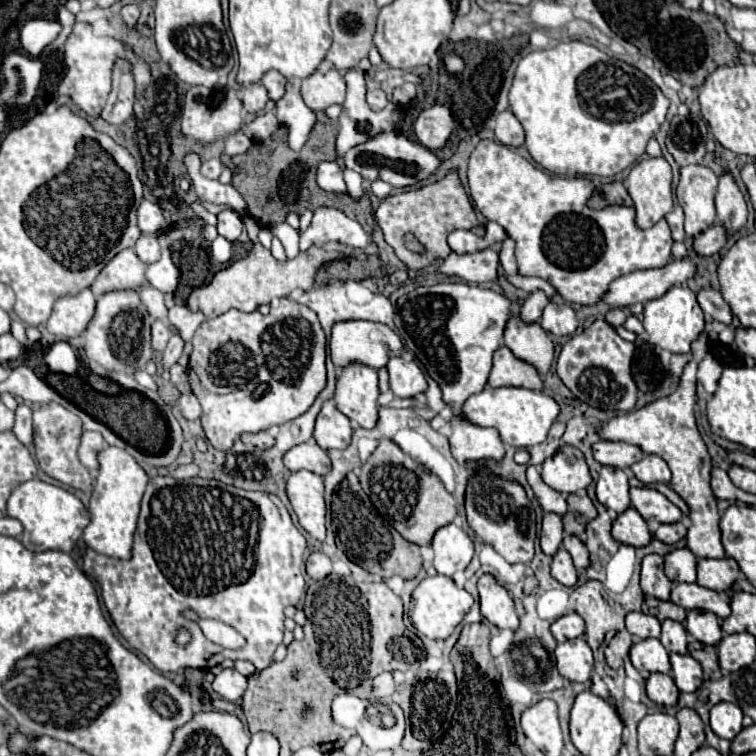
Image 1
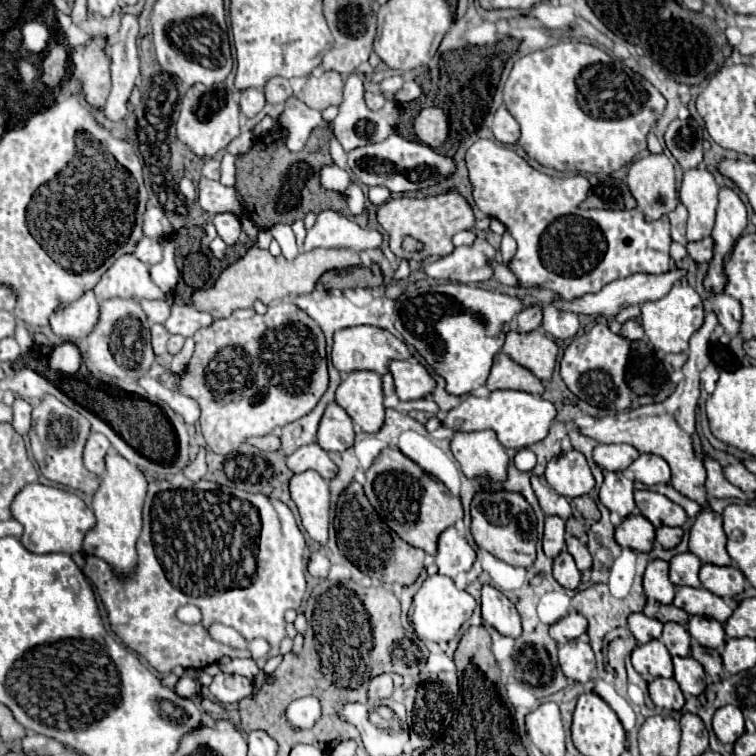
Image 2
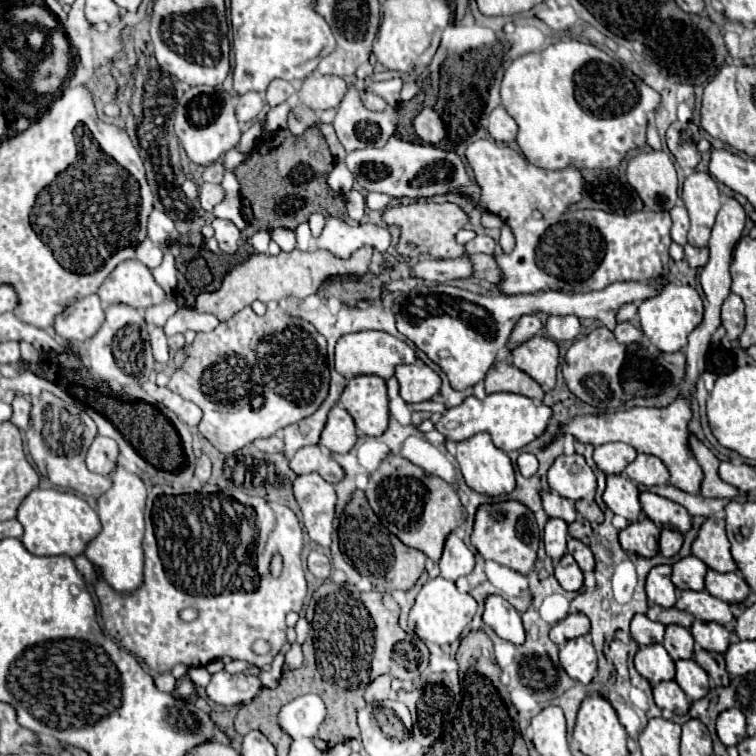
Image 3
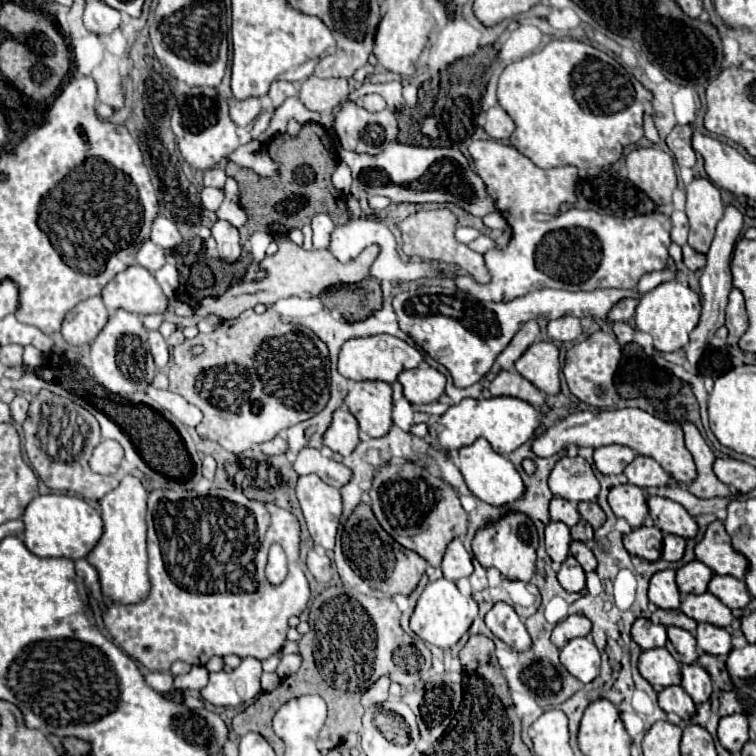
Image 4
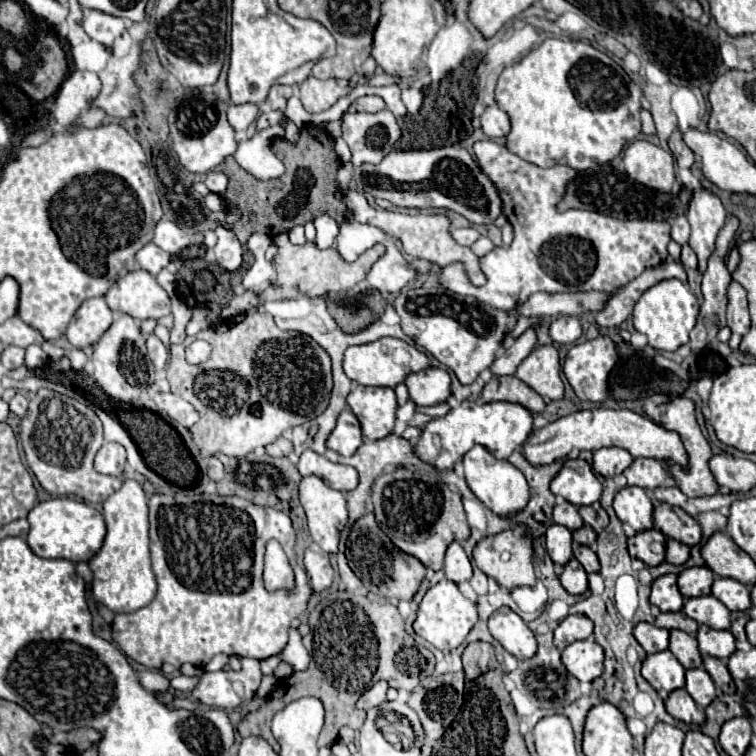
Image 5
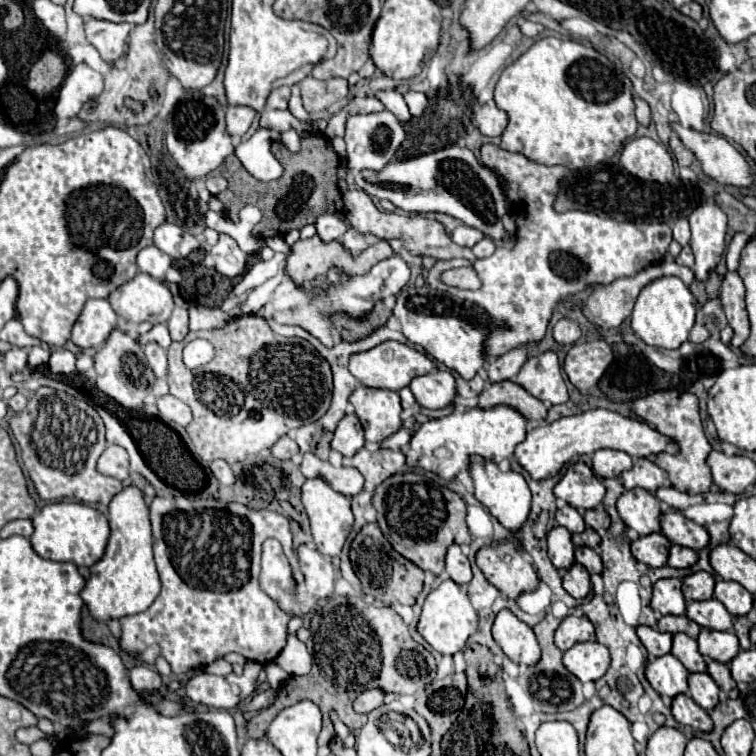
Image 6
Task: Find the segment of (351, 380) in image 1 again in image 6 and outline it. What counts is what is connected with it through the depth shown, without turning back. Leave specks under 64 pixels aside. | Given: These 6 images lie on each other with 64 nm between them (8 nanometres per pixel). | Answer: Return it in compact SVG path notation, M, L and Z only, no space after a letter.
M358 386L350 396L368 442L382 442L402 428L402 406L398 392Z

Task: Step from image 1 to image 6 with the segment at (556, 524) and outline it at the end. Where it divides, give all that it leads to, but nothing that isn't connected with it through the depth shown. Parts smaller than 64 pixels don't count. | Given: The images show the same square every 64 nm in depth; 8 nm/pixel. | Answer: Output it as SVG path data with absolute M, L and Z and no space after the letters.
M556 526L548 534L548 556L558 570L568 570L574 564L574 544L570 532L562 526Z

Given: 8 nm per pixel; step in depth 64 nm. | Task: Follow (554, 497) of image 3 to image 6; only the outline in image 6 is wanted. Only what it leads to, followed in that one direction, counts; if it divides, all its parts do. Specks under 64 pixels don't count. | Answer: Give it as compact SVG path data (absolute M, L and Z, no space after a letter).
M566 504L564 508L558 510L558 514L556 514L556 522L558 522L560 526L568 528L570 532L584 532L584 528L586 528L586 524L584 524L580 512L574 510L574 508L568 506L568 504Z

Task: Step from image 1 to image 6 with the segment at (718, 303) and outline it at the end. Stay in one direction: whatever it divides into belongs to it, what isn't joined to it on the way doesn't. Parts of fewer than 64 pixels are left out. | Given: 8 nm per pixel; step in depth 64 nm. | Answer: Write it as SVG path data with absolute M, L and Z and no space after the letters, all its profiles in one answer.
M726 272L724 280L722 280L722 288L720 288L720 300L722 300L722 308L726 314L728 324L734 328L734 338L732 338L732 346L740 348L748 334L750 334L750 322L746 318L746 304L744 304L744 284L742 278L738 276L738 272Z

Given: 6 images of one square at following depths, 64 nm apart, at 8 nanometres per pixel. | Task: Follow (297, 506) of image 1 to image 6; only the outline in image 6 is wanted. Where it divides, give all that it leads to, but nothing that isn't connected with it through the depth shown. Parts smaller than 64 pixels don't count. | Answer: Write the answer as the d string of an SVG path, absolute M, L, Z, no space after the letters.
M320 478L308 480L302 486L302 504L306 508L306 514L310 518L310 526L312 526L312 536L316 542L316 548L320 554L324 556L340 556L342 546L354 526L354 516L352 516L352 508L350 508L350 498L338 494L336 490L332 490L326 482L322 482Z

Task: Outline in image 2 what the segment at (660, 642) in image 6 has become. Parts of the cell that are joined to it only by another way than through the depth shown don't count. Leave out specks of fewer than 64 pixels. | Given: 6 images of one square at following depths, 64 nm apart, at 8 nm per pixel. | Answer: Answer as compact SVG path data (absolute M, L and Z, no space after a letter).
M630 614L628 626L640 644L646 644L650 640L658 640L662 634L662 622L658 622L656 618L648 618L644 614Z

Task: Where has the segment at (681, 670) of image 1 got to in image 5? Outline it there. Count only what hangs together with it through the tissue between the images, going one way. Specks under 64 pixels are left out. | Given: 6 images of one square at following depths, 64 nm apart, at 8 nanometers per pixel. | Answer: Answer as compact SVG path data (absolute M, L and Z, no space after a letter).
M704 668L686 670L686 692L702 708L710 706L712 700L716 698L716 686L714 686L710 674L706 674Z

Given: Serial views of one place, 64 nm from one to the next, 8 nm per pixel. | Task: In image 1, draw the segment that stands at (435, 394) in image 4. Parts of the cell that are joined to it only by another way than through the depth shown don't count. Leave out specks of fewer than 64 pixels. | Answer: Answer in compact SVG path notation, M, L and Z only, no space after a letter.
M404 356L390 358L386 368L390 372L390 388L398 398L412 398L428 388L426 376L414 360L408 360Z

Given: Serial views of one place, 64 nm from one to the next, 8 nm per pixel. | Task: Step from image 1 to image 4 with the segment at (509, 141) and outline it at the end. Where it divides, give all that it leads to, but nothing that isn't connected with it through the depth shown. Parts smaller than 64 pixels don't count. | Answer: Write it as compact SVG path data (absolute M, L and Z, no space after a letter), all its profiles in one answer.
M494 106L486 112L484 130L494 140L508 140L510 134L514 132L514 122L500 106Z

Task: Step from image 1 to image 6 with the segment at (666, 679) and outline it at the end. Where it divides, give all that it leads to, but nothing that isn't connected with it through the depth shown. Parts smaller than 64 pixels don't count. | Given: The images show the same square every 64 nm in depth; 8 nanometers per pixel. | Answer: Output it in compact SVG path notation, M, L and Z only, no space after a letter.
M680 694L678 698L674 698L672 714L674 714L676 722L680 722L682 726L690 726L692 730L700 730L700 732L712 732L712 720L710 720L708 712L702 710L686 694Z

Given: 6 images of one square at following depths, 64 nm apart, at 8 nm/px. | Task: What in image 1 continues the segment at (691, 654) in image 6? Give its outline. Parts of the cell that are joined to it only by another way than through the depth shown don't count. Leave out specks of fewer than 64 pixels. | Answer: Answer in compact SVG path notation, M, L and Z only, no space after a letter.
M664 620L664 622L662 622L660 642L664 644L664 648L666 648L668 652L686 654L688 640L686 640L686 628L684 628L684 624L674 622L674 620Z

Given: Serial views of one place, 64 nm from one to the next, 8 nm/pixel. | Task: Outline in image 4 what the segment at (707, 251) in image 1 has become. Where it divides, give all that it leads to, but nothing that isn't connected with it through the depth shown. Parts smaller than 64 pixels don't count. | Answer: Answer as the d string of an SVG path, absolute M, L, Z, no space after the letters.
M688 244L682 246L682 252L684 252L684 264L686 264L690 270L700 270L700 268L706 264L706 256L694 252L692 248L688 248Z

